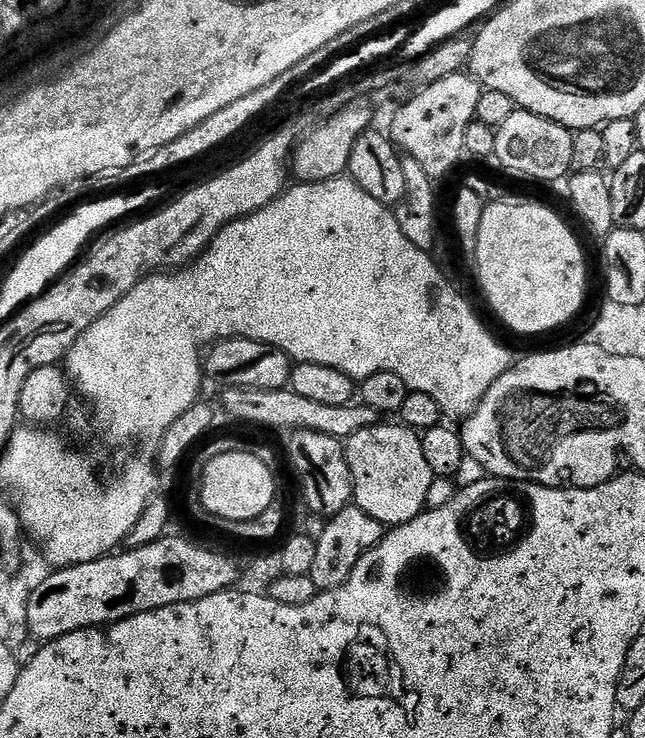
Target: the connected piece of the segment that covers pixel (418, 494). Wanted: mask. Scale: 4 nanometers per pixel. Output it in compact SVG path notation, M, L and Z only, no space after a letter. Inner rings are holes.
M403 422L361 427L354 440L360 443L360 460L364 463L364 476L368 479L368 492L380 507L379 519L385 522L413 520L425 511L434 473L424 453L421 433Z

